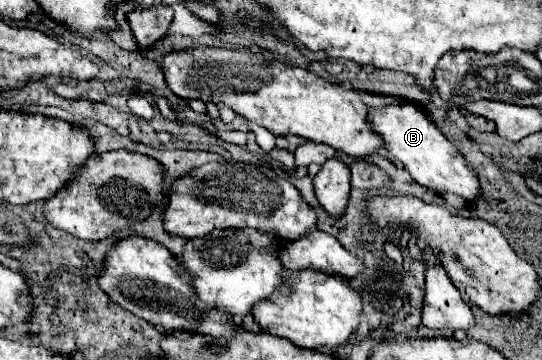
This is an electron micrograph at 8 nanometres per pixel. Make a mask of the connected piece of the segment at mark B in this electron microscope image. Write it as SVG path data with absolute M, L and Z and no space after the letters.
M398 102L384 108L370 108L368 118L372 130L384 138L384 148L410 172L410 176L434 190L434 192L450 192L462 196L468 202L482 198L482 186L478 174L472 166L466 164L464 154L438 130L438 126L426 118L426 114L416 108L412 102Z

